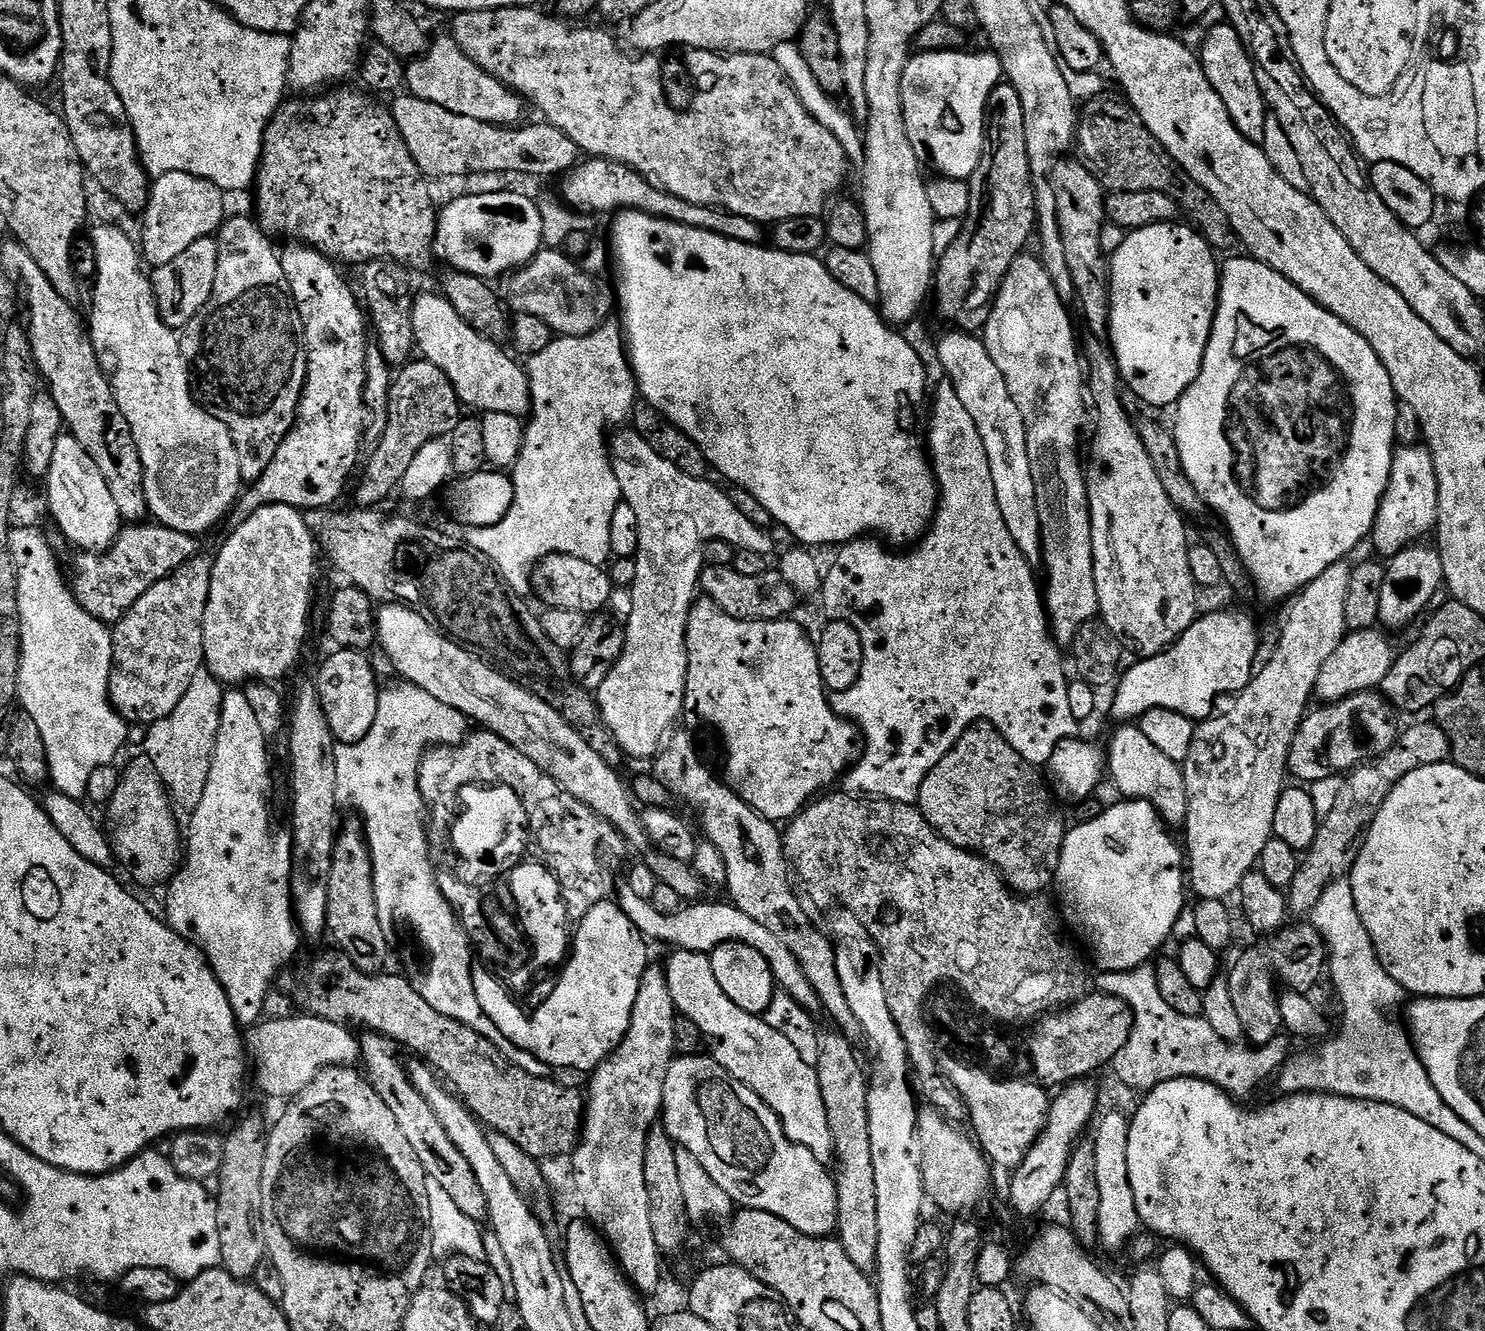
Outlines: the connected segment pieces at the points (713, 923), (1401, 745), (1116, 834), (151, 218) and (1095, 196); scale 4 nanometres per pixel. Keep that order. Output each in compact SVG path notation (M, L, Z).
M627 882L621 883L619 888L620 909L628 915L630 922L634 922L636 929L644 935L645 941L657 940L660 944L673 944L671 947L676 950L690 950L705 954L711 954L715 948L723 944L745 944L758 950L758 954L766 958L779 991L788 992L790 998L794 998L794 1002L798 1002L808 1013L815 1013L820 1008L818 994L814 986L810 986L810 978L806 978L798 958L794 958L794 954L790 954L786 944L781 942L771 930L766 930L762 922L754 922L750 914L742 914L742 910L738 910L735 904L731 902L725 902L725 904L692 902L687 906L681 906L676 912L662 914L654 910L651 900L638 898L638 894L630 890Z
M1435 722L1412 724L1405 732L1403 729L1397 735L1396 744L1386 750L1386 754L1353 768L1343 777L1344 785L1342 790L1338 790L1334 807L1323 813L1312 847L1307 849L1306 855L1301 859L1298 874L1294 874L1294 882L1286 889L1288 911L1293 917L1307 917L1314 910L1314 906L1318 906L1318 898L1322 898L1324 891L1335 880L1345 879L1351 873L1364 845L1368 827L1374 822L1378 810L1382 810L1394 786L1402 782L1406 774L1422 770L1422 766L1445 763L1451 754L1450 738Z
M1124 798L1119 802L1121 804L1113 808L1105 807L1101 816L1095 820L1077 823L1074 828L1067 829L1054 881L1055 891L1060 891L1059 903L1067 927L1071 931L1073 928L1077 936L1075 939L1092 951L1100 972L1128 972L1132 968L1147 965L1161 951L1159 948L1167 942L1168 935L1175 930L1180 911L1184 908L1184 888L1186 892L1185 853L1168 833L1171 831L1160 819L1154 806L1145 800Z
M171 172L155 177L150 184L148 206L142 213L143 259L149 265L152 263L153 269L161 268L166 262L178 258L178 254L183 254L188 247L194 246L198 238L219 233L220 226L226 219L224 200L226 200L224 191L206 178L181 172Z
M1064 158L1056 165L1054 187L1056 190L1056 213L1058 226L1064 239L1066 266L1070 266L1070 278L1074 282L1075 299L1080 300L1080 312L1084 315L1087 331L1101 338L1107 337L1112 322L1112 278L1110 260L1102 250L1102 230L1106 223L1106 190L1096 180L1096 175L1089 170L1087 163L1079 159Z

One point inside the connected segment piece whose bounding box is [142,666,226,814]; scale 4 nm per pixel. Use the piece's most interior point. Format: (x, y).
(181, 746)

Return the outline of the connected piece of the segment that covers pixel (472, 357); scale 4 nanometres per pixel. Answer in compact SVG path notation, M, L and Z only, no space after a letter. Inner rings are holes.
M432 292L417 295L412 305L412 317L419 355L450 378L465 409L480 414L501 412L521 418L531 413L532 391L525 365L515 355L507 356L497 341L478 334L478 330L462 322L462 318L458 318L458 310L454 310L443 295L436 293L435 296Z

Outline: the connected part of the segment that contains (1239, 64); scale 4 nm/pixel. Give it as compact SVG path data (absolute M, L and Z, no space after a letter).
M1227 22L1214 25L1205 34L1204 45L1198 48L1198 55L1210 86L1214 86L1218 98L1222 98L1222 106L1226 106L1234 126L1250 142L1263 145L1266 134L1266 118L1270 114L1270 109L1264 103L1264 95L1258 86L1256 77L1256 66L1246 50L1242 38L1238 38L1238 30L1234 30L1234 26Z

